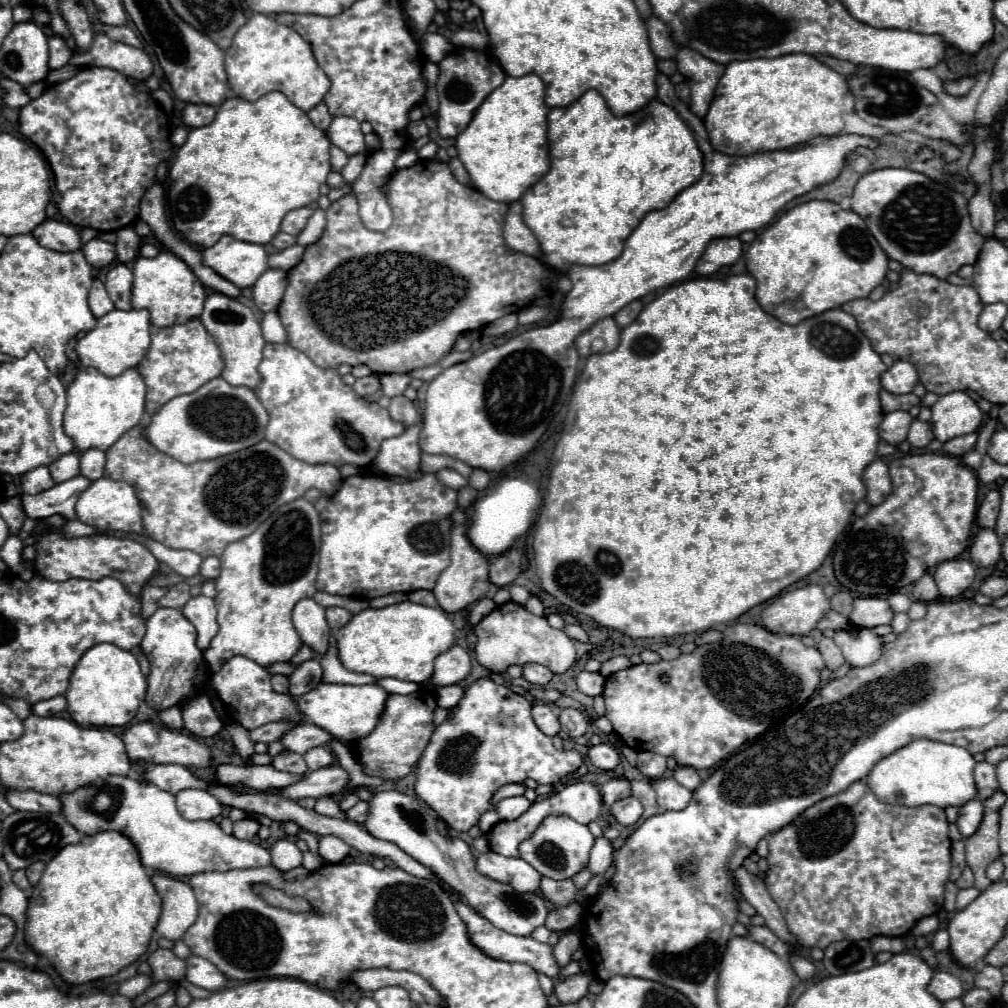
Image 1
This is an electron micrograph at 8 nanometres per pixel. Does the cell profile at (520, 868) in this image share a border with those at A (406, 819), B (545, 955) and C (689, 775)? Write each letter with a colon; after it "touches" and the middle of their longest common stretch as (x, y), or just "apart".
A: touches (500, 881)
B: apart
C: apart

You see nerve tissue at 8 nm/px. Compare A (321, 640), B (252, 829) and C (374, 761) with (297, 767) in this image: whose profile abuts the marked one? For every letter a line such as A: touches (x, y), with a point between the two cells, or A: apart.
A: apart
B: apart
C: apart

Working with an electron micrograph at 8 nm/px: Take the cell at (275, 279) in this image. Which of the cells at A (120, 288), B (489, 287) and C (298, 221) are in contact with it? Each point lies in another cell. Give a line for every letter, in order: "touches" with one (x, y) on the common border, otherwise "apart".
A: apart
B: touches (284, 291)
C: apart

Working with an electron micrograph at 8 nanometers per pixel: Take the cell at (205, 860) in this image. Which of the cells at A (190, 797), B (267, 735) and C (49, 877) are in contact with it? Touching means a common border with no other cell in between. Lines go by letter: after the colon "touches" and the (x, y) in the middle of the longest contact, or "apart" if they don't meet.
A: touches (184, 817)
B: apart
C: touches (127, 837)

